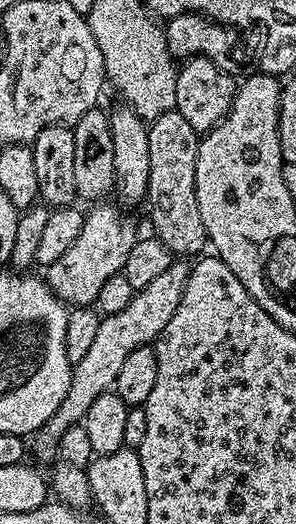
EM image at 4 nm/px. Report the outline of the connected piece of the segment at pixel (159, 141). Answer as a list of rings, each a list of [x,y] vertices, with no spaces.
[[[177,111],[159,114],[149,124],[151,146],[151,170],[149,171],[149,220],[158,240],[174,254],[197,252],[206,247],[207,237],[203,226],[203,214],[199,214],[199,198],[195,198],[195,162],[199,133]]]

